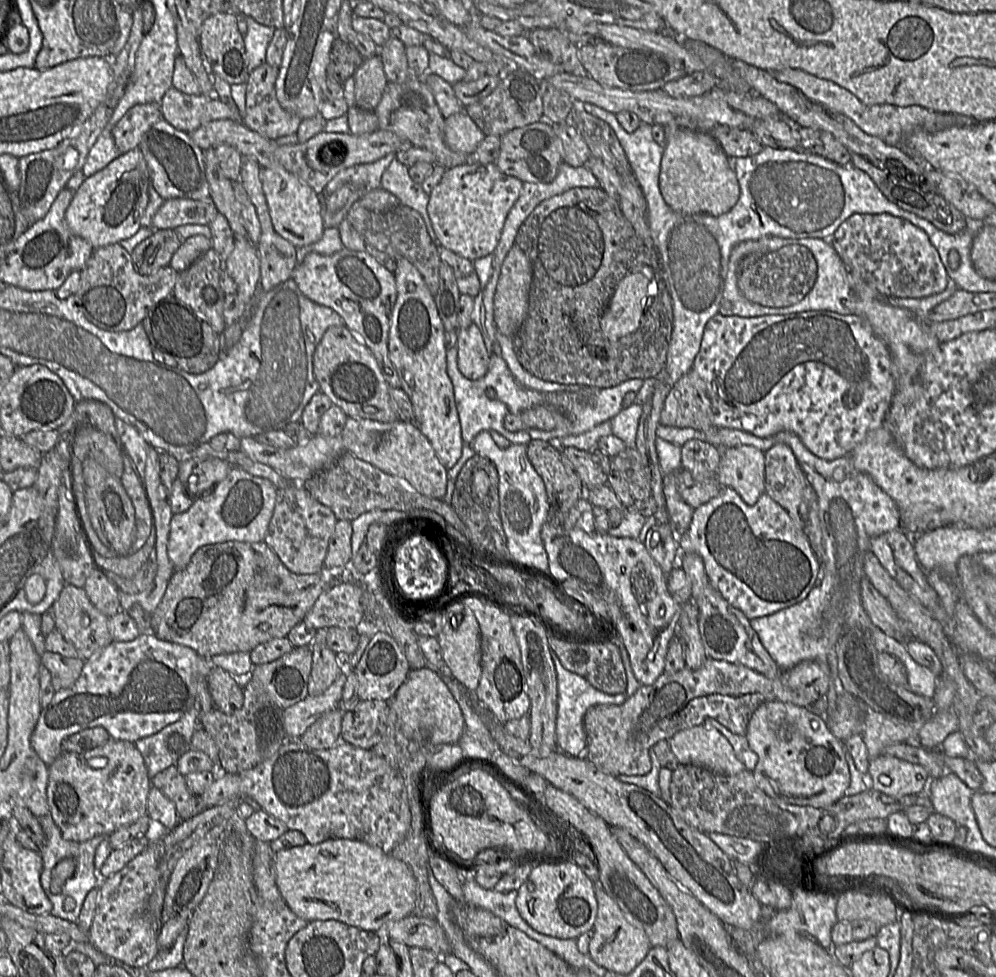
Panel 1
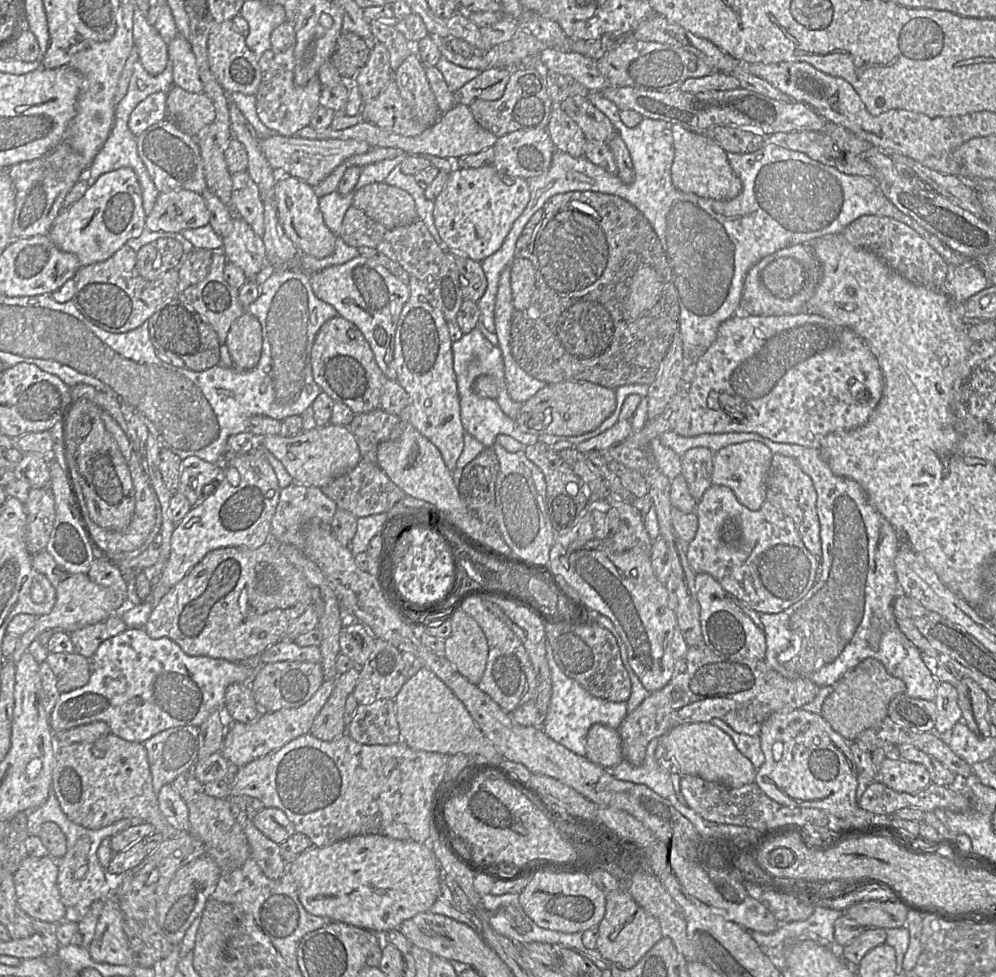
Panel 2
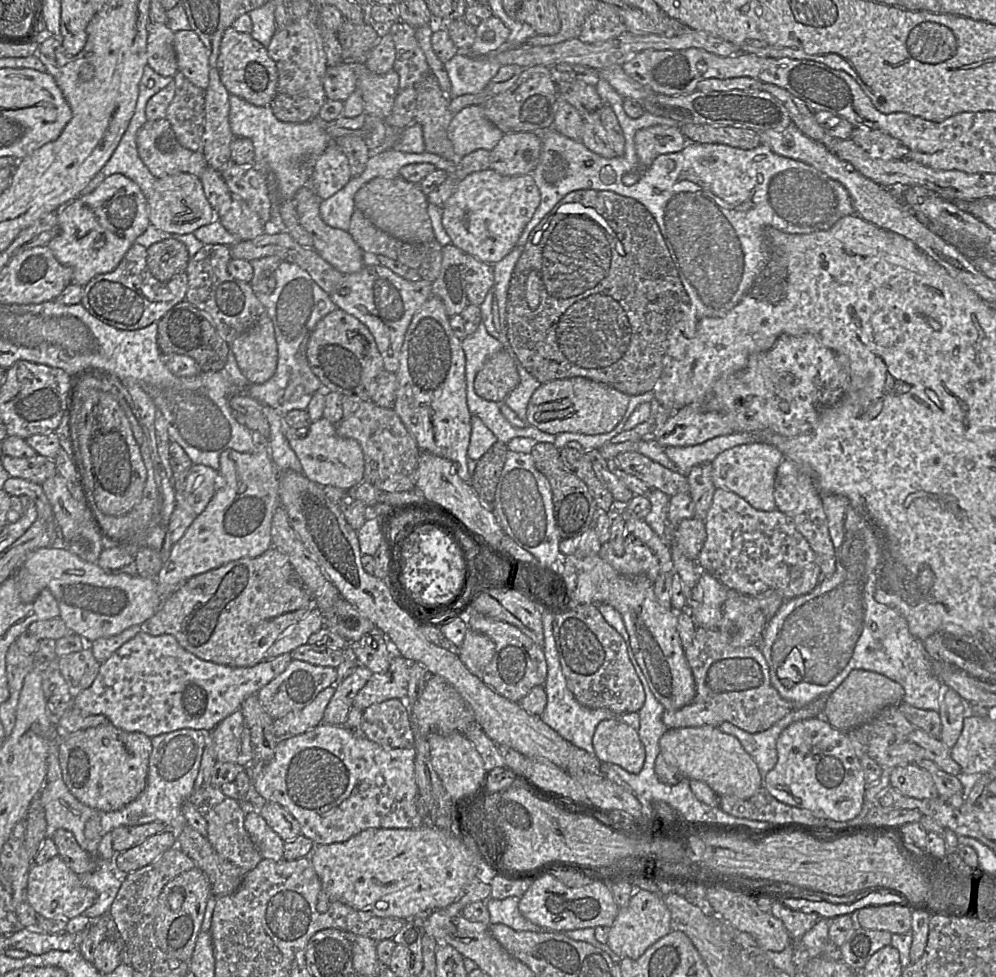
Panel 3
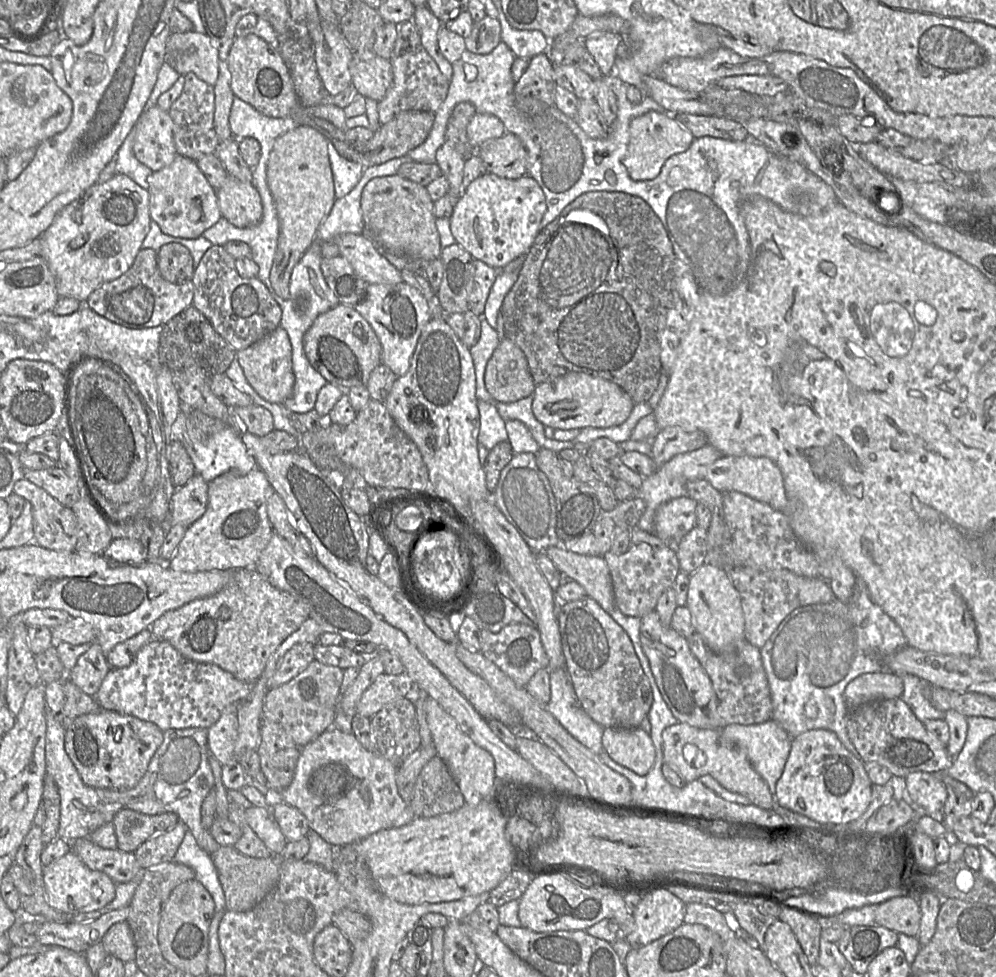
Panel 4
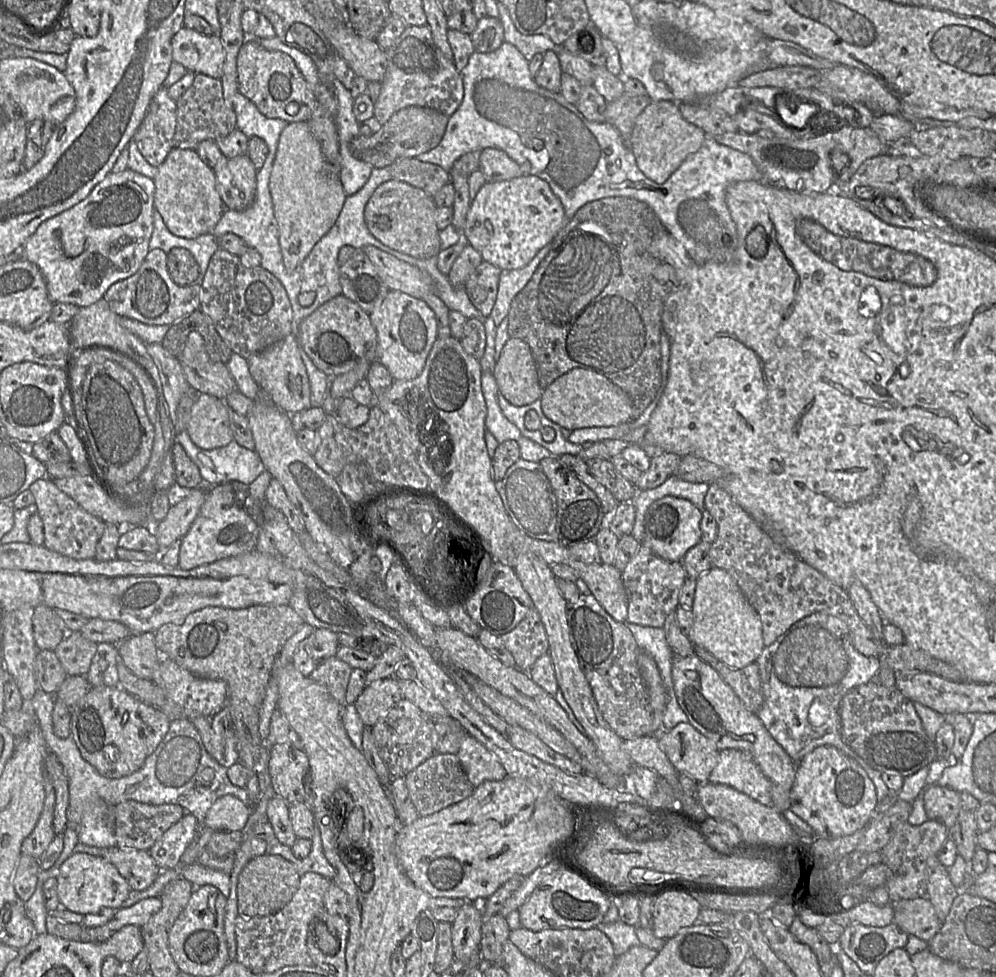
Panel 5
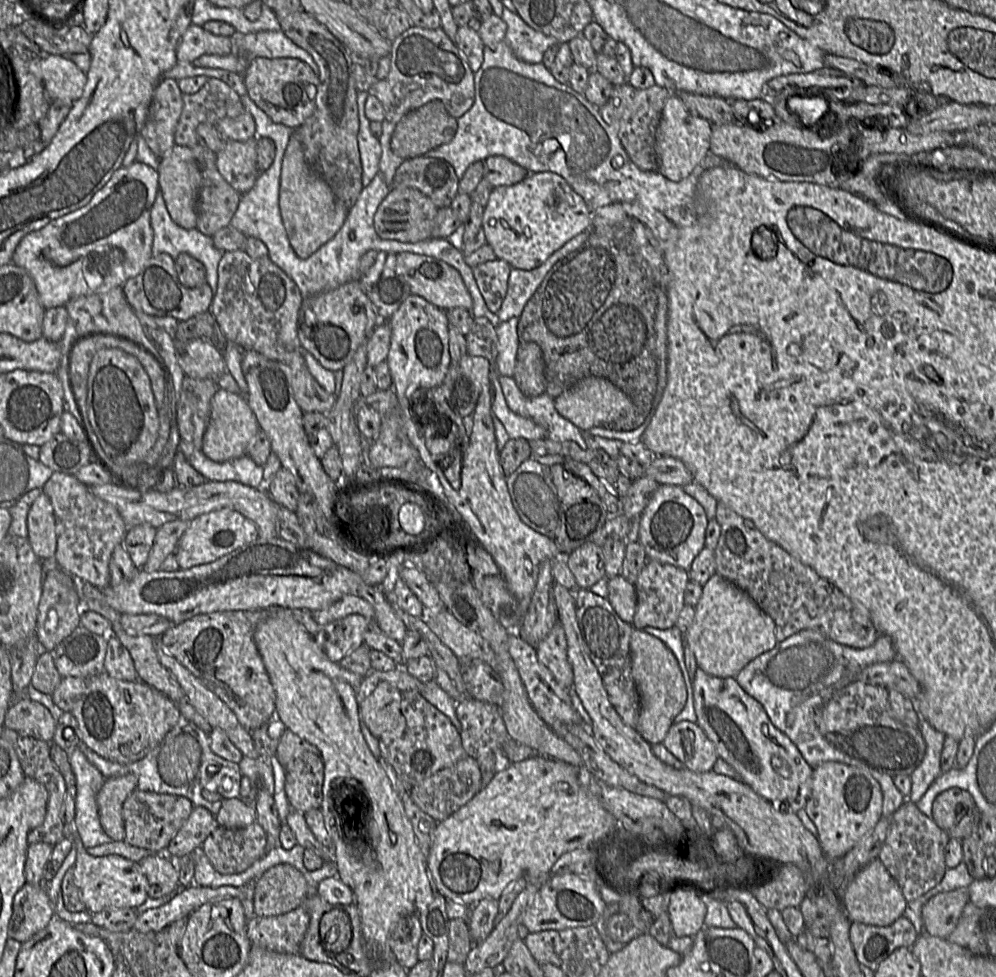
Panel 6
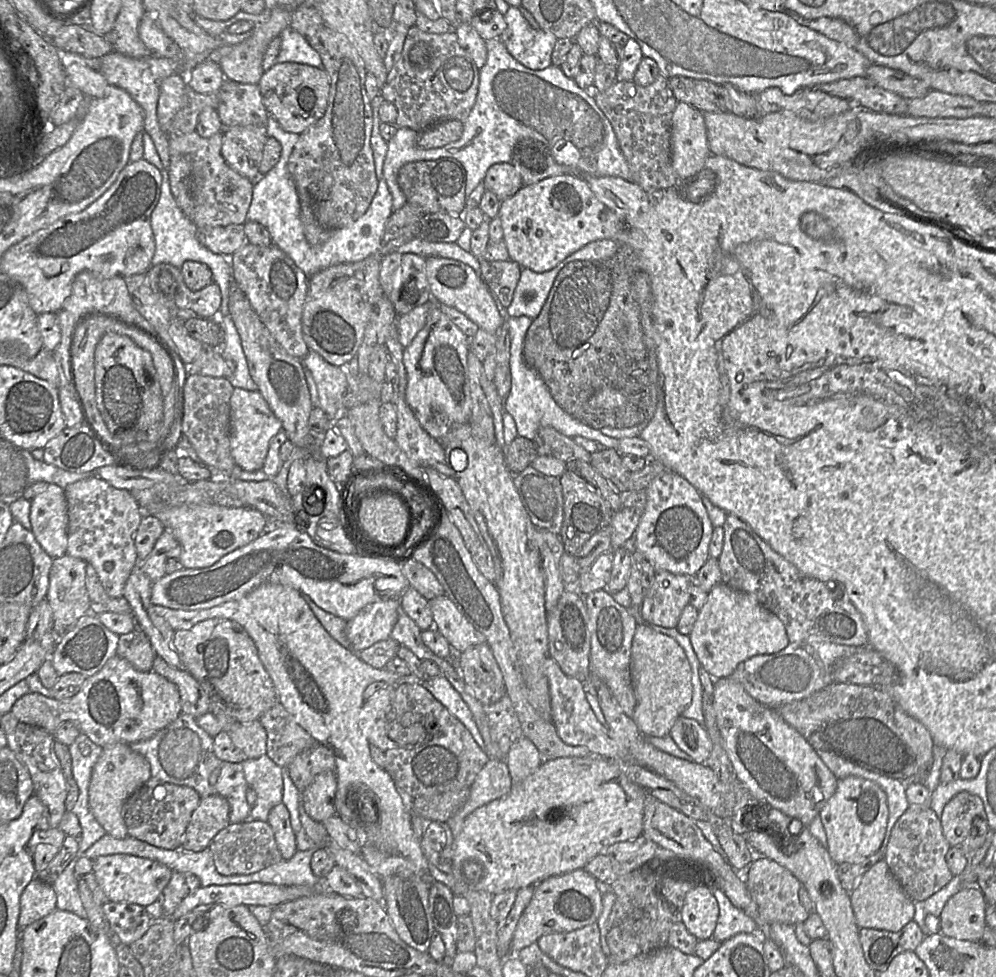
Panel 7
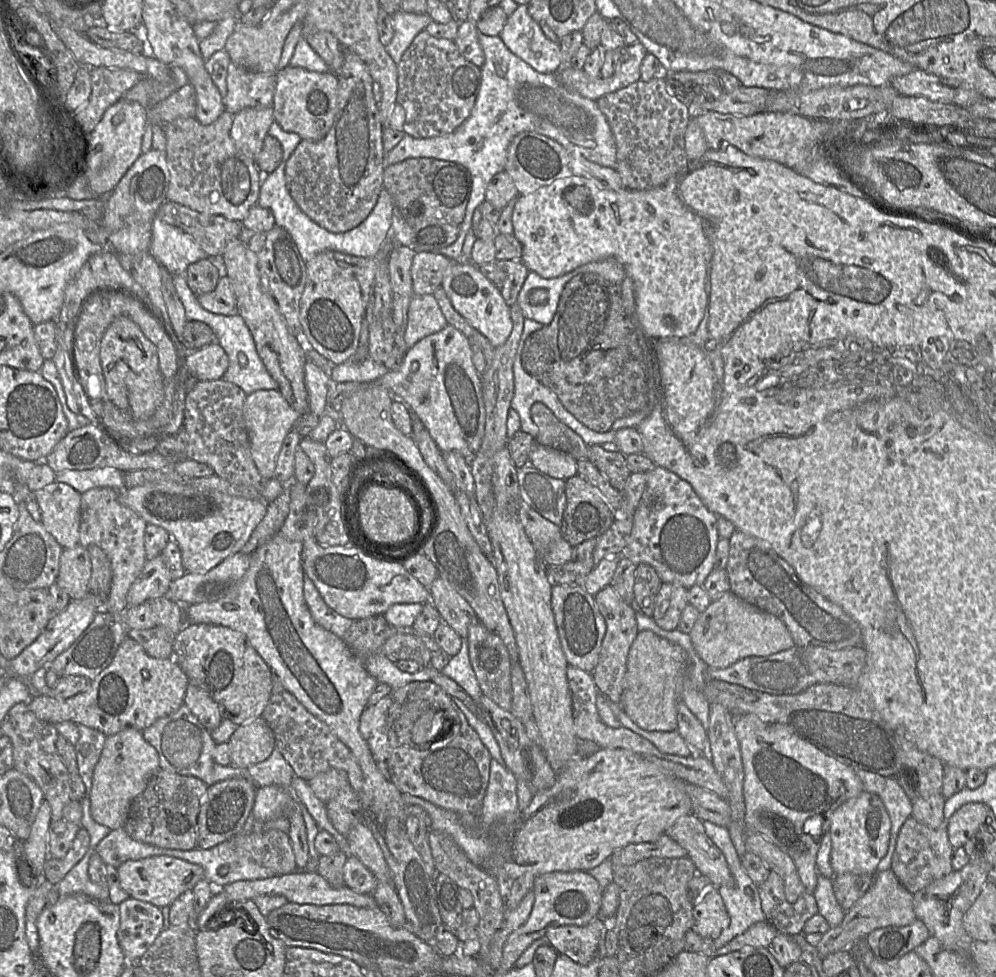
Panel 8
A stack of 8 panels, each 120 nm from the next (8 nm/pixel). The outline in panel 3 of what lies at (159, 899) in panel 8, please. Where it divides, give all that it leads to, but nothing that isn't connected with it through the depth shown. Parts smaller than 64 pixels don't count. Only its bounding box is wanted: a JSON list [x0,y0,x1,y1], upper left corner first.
[27,857,97,920]

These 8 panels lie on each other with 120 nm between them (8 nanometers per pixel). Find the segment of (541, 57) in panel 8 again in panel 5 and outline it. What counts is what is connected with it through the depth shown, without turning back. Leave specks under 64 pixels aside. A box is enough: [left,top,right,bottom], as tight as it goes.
[497,1,559,61]

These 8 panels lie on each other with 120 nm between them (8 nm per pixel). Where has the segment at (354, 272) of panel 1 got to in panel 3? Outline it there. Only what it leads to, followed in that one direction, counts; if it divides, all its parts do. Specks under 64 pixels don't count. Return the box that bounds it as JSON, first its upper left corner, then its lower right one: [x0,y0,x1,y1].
[329,264,433,373]

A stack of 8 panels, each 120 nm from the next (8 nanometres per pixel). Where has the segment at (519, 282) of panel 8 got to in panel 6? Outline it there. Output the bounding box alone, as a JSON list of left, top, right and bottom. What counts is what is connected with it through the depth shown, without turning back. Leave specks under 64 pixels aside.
[473,259,512,314]

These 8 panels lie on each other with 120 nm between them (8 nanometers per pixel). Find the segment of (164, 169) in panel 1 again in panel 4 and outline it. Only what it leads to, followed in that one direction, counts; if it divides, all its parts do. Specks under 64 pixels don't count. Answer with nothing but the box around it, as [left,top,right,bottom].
[135,105,178,172]

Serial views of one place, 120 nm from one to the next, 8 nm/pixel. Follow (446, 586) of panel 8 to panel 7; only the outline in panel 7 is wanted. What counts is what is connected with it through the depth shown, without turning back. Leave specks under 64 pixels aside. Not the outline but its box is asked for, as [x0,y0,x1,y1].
[428,595,486,653]

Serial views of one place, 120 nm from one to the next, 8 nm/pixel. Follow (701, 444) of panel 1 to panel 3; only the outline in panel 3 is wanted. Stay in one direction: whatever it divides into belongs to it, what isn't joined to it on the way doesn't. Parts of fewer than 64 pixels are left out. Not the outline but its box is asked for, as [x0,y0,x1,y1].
[687,464,716,521]

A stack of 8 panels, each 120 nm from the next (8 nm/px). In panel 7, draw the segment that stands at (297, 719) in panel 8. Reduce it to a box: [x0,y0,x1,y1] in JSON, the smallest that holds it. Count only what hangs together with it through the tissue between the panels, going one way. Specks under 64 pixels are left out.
[259,702,320,768]

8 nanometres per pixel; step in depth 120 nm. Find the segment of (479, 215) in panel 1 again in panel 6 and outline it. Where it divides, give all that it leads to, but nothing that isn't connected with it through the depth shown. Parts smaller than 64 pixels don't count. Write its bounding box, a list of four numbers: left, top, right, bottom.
[482,172,592,270]

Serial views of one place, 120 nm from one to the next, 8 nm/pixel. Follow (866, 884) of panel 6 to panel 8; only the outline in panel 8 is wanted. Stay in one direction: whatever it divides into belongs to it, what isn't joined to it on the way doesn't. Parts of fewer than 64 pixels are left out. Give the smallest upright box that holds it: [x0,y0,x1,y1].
[815,869,916,958]

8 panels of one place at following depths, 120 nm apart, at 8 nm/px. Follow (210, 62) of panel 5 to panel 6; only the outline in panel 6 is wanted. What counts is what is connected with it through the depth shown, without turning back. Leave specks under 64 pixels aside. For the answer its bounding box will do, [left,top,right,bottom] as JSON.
[177,24,233,62]

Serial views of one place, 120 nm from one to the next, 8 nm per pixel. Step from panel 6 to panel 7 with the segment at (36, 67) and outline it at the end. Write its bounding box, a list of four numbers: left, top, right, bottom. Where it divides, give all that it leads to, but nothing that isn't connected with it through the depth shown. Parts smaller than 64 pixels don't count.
[66,62,111,98]

